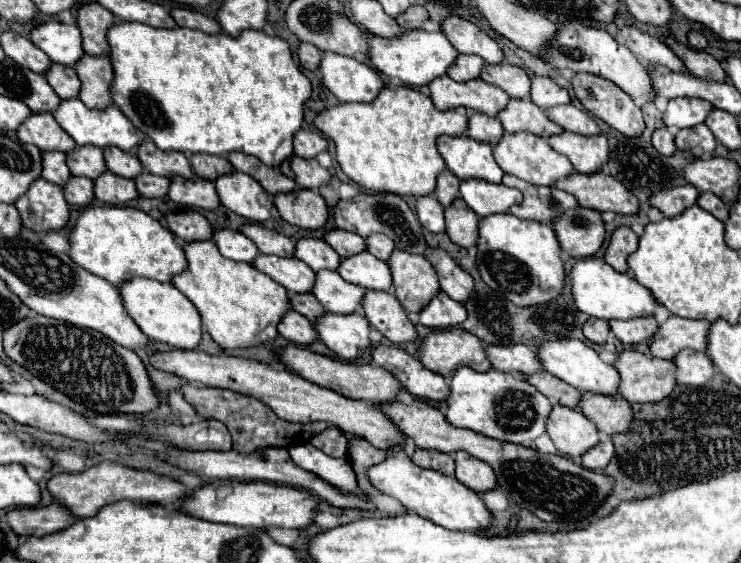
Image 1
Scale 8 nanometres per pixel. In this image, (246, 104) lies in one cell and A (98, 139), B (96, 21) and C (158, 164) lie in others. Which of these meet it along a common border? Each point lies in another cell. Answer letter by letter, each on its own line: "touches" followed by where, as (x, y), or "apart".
A: touches (130, 120)
B: touches (107, 37)
C: touches (164, 150)

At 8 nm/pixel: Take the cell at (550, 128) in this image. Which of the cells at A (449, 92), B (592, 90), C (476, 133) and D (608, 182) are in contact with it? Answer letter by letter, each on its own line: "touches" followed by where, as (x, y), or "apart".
A: touches (504, 108)
B: apart
C: touches (501, 123)
D: apart

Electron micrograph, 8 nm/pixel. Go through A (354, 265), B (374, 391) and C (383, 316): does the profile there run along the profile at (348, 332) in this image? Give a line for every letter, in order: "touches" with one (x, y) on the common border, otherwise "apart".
A: apart
B: touches (345, 360)
C: touches (367, 320)

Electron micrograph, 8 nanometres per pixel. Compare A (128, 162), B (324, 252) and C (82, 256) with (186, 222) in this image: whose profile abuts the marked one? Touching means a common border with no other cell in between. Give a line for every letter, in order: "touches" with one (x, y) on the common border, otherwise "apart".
A: apart
B: apart
C: touches (174, 235)

